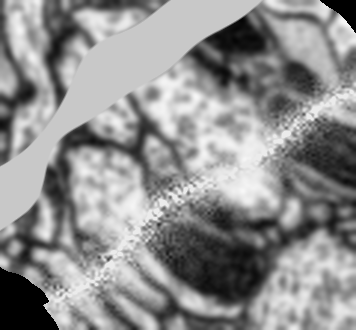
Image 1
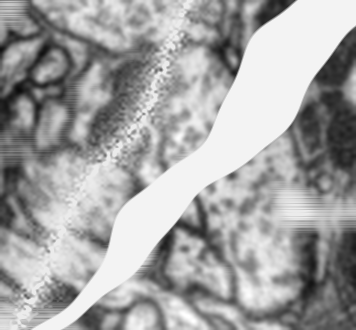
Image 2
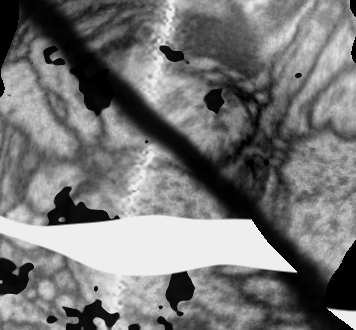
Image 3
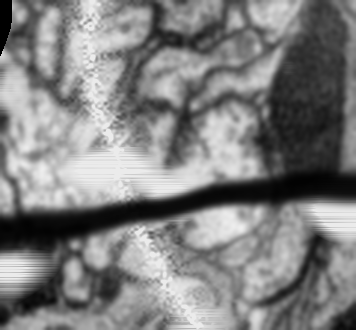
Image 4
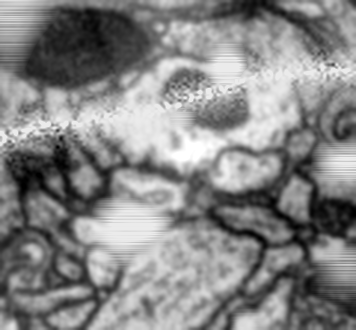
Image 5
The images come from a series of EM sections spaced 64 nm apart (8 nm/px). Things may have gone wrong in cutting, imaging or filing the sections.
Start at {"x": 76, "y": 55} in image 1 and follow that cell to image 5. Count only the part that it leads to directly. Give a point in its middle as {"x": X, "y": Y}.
{"x": 238, "y": 173}

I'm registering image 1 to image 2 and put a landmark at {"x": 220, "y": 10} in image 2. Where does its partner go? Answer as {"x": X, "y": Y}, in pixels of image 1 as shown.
{"x": 323, "y": 213}

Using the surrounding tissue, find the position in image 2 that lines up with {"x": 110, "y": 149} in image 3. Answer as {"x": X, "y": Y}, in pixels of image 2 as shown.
{"x": 169, "y": 268}

